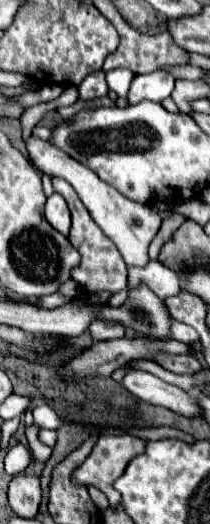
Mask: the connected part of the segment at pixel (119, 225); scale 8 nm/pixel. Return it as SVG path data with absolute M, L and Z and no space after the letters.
M31 135L27 139L27 153L29 153L29 161L35 169L39 169L41 173L49 173L53 177L61 177L61 179L65 179L67 183L73 185L79 199L87 207L89 215L93 217L93 221L103 229L105 235L113 237L113 243L121 251L127 267L145 267L151 261L147 249L149 249L151 239L157 235L157 231L161 227L161 217L157 213L153 213L149 209L149 205L129 201L117 189L113 189L111 185L101 181L89 167L81 165L79 161L73 161L61 149L53 147L51 143L47 143L43 139L37 139L37 137Z

